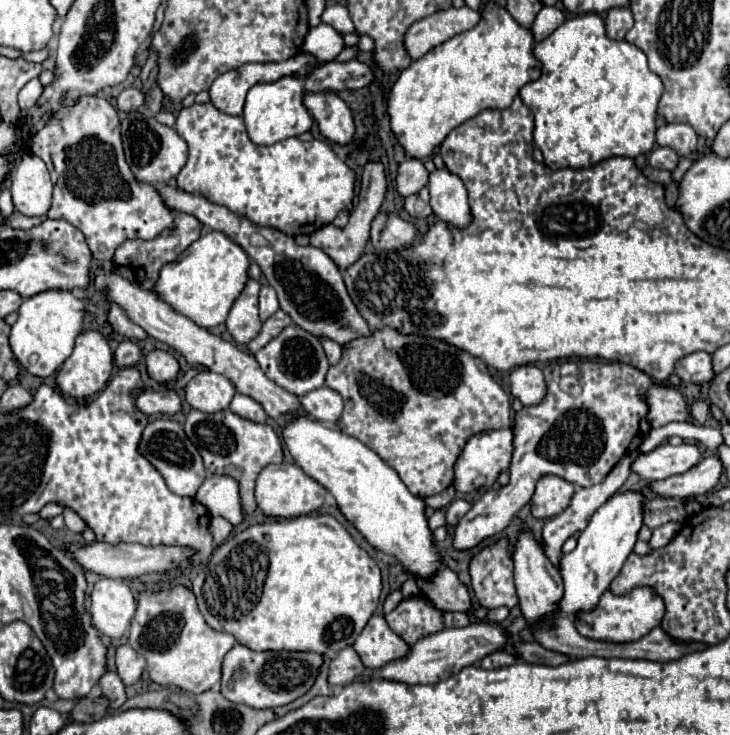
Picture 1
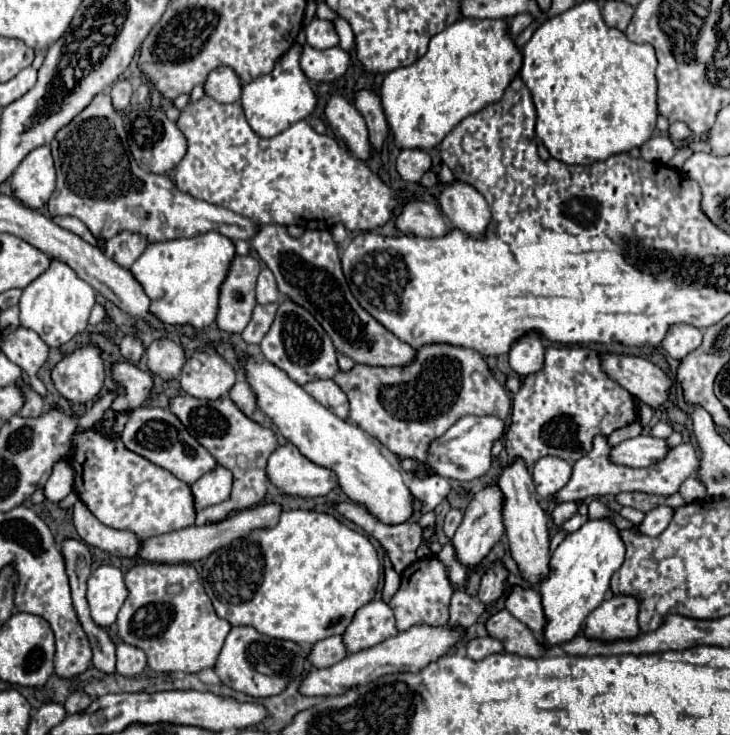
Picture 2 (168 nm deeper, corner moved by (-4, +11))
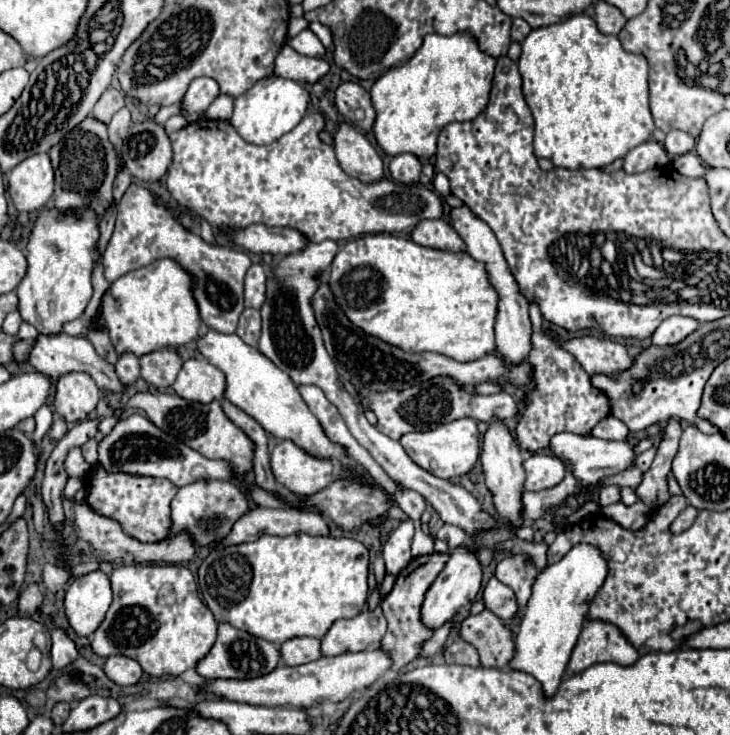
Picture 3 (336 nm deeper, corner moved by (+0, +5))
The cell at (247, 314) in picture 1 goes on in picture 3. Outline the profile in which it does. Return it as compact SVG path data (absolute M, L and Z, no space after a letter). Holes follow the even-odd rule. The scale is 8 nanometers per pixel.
M131 185L117 209L117 223L113 237L103 255L103 267L107 281L115 281L127 271L139 269L143 265L153 263L159 257L171 257L181 267L185 267L193 275L195 299L199 305L199 315L203 323L225 335L235 333L239 315L245 309L243 297L243 279L247 269L251 267L251 259L245 251L235 251L221 245L207 245L199 235L183 229L171 211L153 203L153 195L149 189L141 185Z

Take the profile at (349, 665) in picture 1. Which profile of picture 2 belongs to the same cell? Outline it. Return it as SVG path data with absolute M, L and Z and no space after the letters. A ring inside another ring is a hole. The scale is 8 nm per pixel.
M333 635L333 637L327 637L327 639L313 643L313 647L307 655L307 661L313 667L323 669L323 667L335 665L345 655L347 655L347 651L345 651L345 645L341 645L341 635Z

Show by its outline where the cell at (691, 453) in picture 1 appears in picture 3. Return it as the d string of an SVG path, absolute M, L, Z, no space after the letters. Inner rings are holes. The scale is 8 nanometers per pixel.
M557 433L551 439L551 451L563 463L567 463L567 467L571 465L573 475L583 485L593 485L603 477L613 477L617 473L623 473L623 471L631 469L635 465L635 459L637 459L633 445L629 445L627 441L603 441L603 439L597 439L593 435L583 437L583 435L573 435L573 433Z

